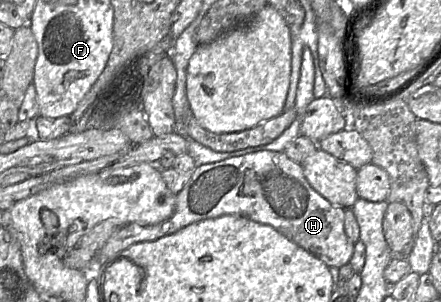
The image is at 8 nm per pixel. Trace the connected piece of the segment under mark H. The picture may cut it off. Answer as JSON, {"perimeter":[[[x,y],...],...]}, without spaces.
{"perimeter":[[[263,150],[196,166],[188,182],[176,195],[175,210],[169,218],[157,224],[129,223],[119,227],[97,253],[97,257],[101,262],[108,262],[135,243],[154,241],[200,220],[232,214],[268,224],[315,255],[328,267],[340,268],[350,262],[355,244],[345,233],[344,211],[345,208],[331,204],[311,187],[301,164],[289,159],[284,152]]]}

